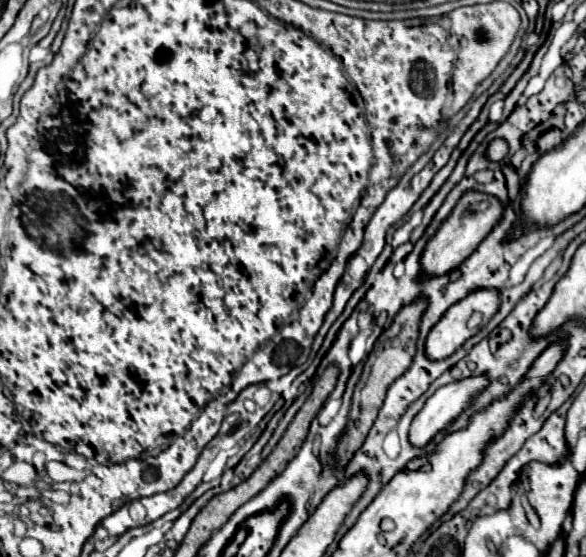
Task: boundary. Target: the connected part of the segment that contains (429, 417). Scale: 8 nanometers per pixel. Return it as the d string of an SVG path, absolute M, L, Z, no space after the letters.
M475 375L473 379L461 379L437 389L415 415L409 429L409 443L413 447L425 447L439 431L449 427L469 403L473 403L473 395L483 391L485 383L489 383L487 375Z

